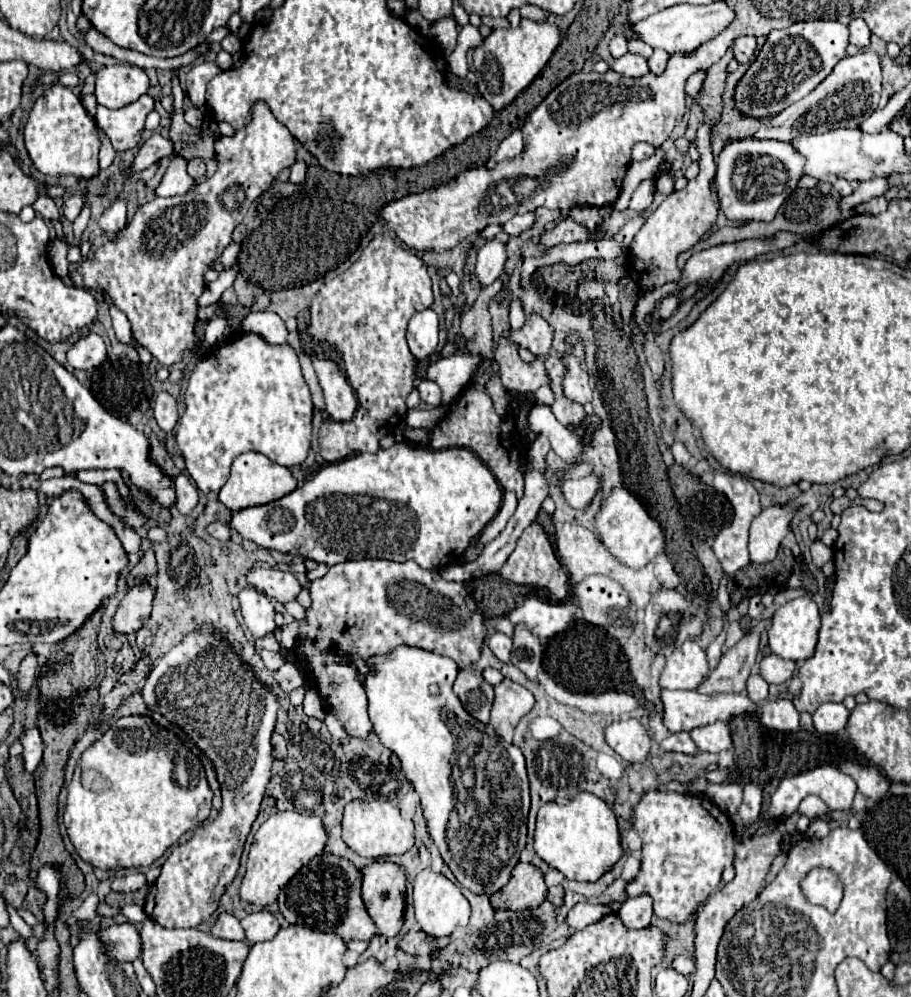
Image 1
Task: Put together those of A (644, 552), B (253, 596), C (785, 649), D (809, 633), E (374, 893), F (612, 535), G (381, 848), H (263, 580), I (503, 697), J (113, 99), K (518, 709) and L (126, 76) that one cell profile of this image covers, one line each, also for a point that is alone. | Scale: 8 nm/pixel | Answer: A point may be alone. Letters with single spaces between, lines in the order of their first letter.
A F
B
C D
E
G
H
I K
J L

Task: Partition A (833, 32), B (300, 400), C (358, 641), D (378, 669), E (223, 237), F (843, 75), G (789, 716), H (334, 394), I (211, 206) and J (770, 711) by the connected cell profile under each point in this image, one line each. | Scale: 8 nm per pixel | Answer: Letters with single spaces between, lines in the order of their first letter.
A
B
C
D
E I
F
G J
H

